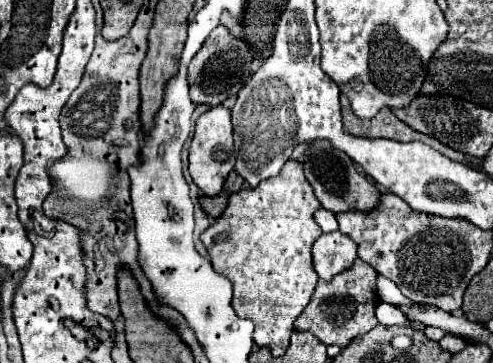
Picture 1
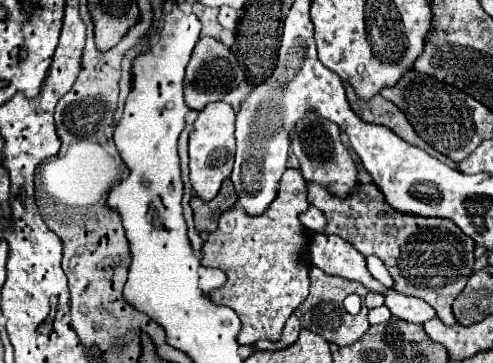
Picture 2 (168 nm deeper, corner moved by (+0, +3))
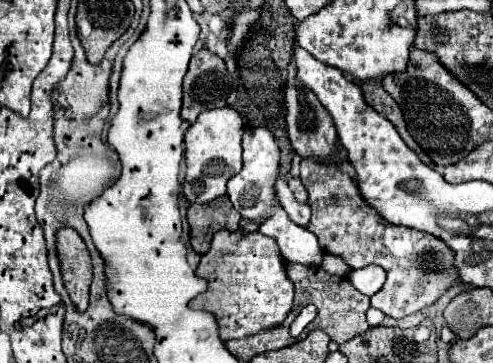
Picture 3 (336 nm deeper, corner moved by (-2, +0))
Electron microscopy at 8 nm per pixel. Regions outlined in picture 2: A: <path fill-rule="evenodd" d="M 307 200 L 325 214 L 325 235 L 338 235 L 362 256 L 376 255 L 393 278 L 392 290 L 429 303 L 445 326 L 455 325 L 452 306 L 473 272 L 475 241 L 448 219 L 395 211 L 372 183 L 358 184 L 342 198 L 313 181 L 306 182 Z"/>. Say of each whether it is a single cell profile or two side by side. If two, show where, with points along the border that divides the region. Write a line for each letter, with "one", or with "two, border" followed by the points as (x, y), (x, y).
A: one

